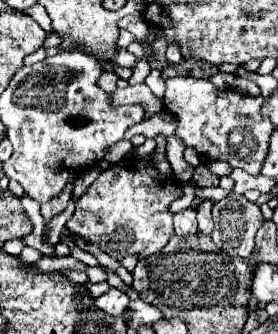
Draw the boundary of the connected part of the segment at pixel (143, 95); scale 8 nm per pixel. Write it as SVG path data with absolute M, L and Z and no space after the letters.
M145 83L129 85L129 87L125 87L125 89L115 89L115 91L113 91L113 103L117 103L117 105L137 103L137 105L141 105L147 113L151 113L151 115L157 113L159 109L163 109L163 101L157 99Z

